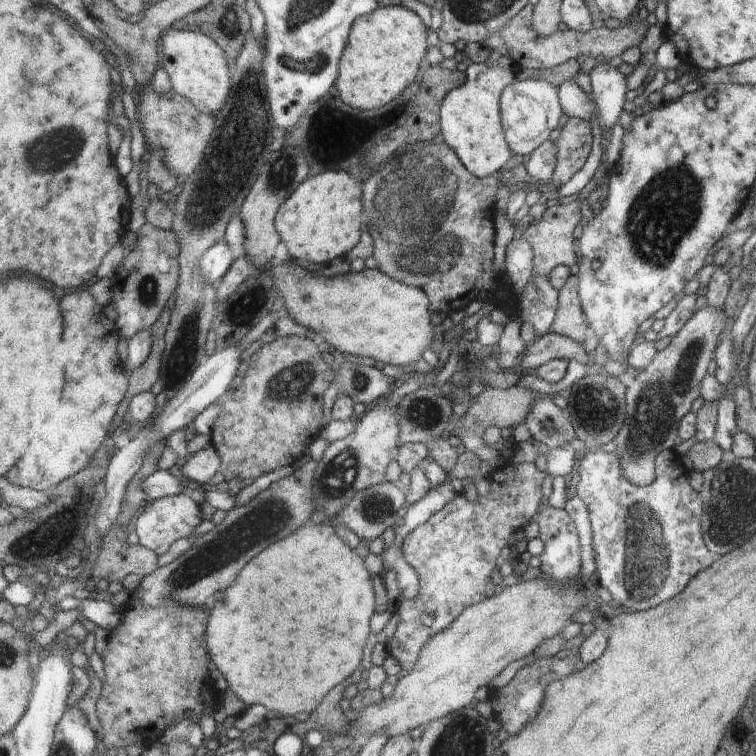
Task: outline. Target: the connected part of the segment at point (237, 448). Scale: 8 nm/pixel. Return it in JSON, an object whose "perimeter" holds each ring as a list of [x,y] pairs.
{"perimeter":[[[279,336],[251,355],[242,385],[230,397],[220,401],[220,414],[212,424],[210,434],[211,446],[218,452],[221,460],[219,471],[224,474],[232,495],[252,484],[259,476],[276,468],[292,465],[304,450],[308,450],[306,446],[320,430],[322,394],[332,384],[334,373],[326,366],[320,350],[310,338]]]}

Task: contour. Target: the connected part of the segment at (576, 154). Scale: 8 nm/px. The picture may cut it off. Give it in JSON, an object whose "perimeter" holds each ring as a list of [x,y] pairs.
{"perimeter":[[[569,117],[566,125],[560,129],[560,136],[555,142],[557,163],[550,180],[554,186],[561,187],[566,184],[584,166],[592,142],[591,122]]]}

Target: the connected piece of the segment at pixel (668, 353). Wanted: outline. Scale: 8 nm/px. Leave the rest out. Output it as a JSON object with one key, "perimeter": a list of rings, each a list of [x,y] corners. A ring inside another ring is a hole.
{"perimeter":[[[700,304],[666,348],[657,351],[652,362],[631,379],[626,392],[626,424],[614,442],[622,472],[632,484],[648,486],[657,478],[658,456],[674,446],[681,420],[690,412],[692,402],[700,396],[700,382],[714,356],[714,350],[717,350],[718,336],[724,328],[724,316],[724,305],[722,308],[712,308]]]}

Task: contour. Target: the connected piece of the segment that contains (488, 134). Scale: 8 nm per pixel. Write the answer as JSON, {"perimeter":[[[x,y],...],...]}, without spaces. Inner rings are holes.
{"perimeter":[[[472,63],[468,66],[470,80],[465,80],[458,88],[446,94],[440,105],[439,121],[445,143],[461,159],[461,163],[474,176],[485,178],[494,174],[510,160],[508,141],[504,140],[504,125],[501,123],[500,92],[512,84],[514,76],[510,72],[494,76],[494,90],[492,90],[492,70],[484,63]]]}

